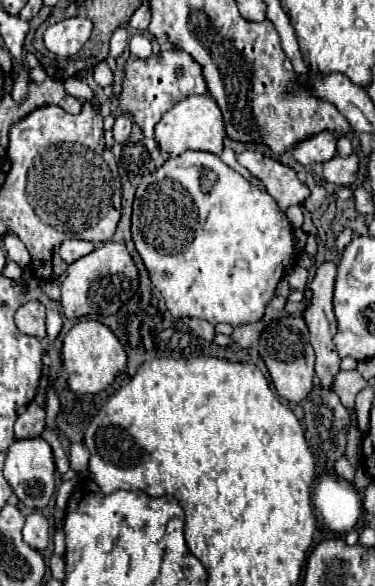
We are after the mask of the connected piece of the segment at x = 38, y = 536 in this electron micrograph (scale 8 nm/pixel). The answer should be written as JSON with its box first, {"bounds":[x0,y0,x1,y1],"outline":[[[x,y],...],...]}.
{"bounds":[23,511,49,551],"outline":[[[35,511],[27,517],[25,527],[23,527],[23,541],[37,551],[43,551],[47,547],[47,543],[49,543],[49,525],[47,525],[47,519],[41,511]]]}

